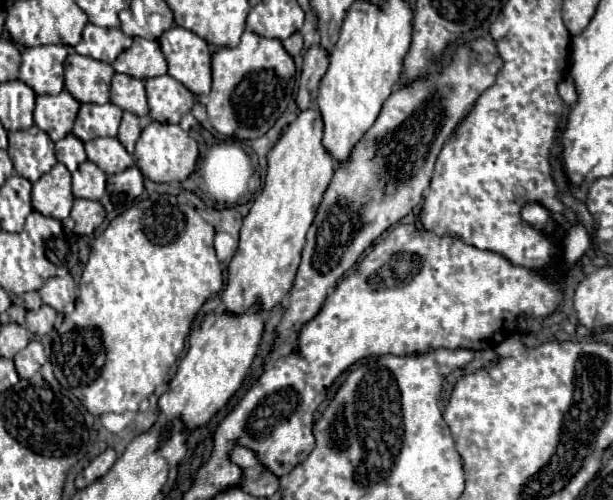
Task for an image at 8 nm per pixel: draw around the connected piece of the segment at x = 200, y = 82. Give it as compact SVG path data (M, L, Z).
M171 27L159 37L169 63L169 75L187 85L195 95L209 95L211 89L211 51L199 35Z

